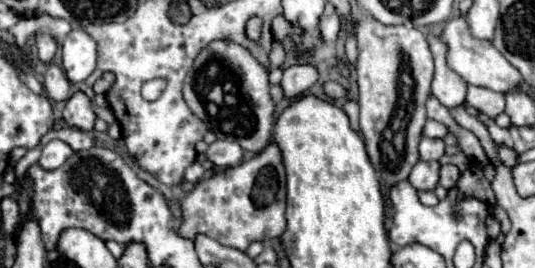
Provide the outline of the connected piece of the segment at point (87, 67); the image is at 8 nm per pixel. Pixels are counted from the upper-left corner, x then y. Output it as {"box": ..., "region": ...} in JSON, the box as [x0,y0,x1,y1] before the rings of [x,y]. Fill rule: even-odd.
{"box":[61,29,97,83],"region":[[[73,29],[65,37],[61,53],[63,53],[63,71],[67,79],[73,83],[85,81],[97,65],[97,43],[83,29]]]}

